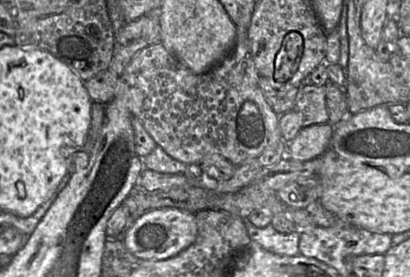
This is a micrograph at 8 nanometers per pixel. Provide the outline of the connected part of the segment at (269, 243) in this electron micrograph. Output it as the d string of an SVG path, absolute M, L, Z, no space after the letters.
M248 218L245 219L245 224L251 240L261 245L265 250L281 256L299 254L302 231L296 230L291 234L282 234L276 231L271 224L264 228L256 227Z

